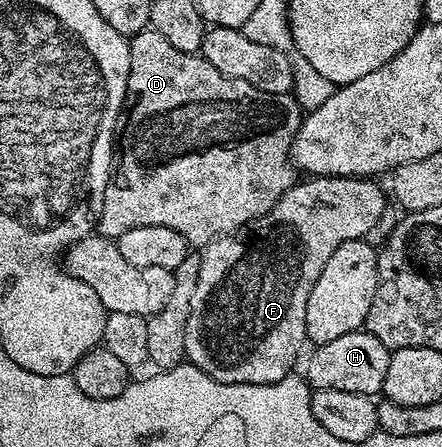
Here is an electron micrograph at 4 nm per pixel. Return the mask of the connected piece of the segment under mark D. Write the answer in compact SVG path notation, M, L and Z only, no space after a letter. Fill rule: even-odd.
M153 30L138 32L135 36L129 37L129 41L130 69L128 70L124 108L132 108L130 140L128 140L128 146L116 146L116 163L112 168L111 182L104 190L104 202L102 203L102 212L98 216L97 231L103 236L117 238L120 234L128 234L128 230L136 230L136 226L168 226L181 234L187 245L205 246L214 240L219 240L222 236L231 236L237 228L243 228L248 222L252 222L263 216L268 210L272 210L272 206L276 206L276 202L280 202L283 194L296 182L296 176L294 176L296 169L292 159L294 135L300 130L304 111L293 95L290 92L272 94L268 90L260 90L256 86L252 86L252 82L244 82L240 78L228 78L224 74L220 74L220 70L216 70L216 66L212 66L212 62L208 62L200 54L176 50L176 46L172 46L172 42L168 42L159 32ZM136 134L150 134L148 136L150 144L142 144L148 148L140 148L142 156L144 156L144 160L140 160L140 164L134 160L136 152L132 148L132 146L138 146Z

